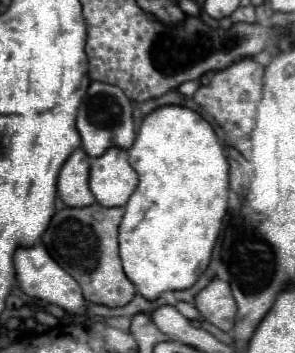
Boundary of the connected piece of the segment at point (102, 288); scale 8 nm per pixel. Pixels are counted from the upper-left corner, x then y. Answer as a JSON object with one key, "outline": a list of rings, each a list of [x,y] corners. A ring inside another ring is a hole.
{"outline":[[[99,204],[87,208],[63,208],[51,218],[49,228],[41,236],[41,242],[53,260],[79,282],[85,300],[109,308],[127,306],[135,296],[135,286],[125,276],[119,260],[117,230],[123,212],[123,208],[103,208]],[[93,212],[101,212],[101,220],[97,220]]]}

